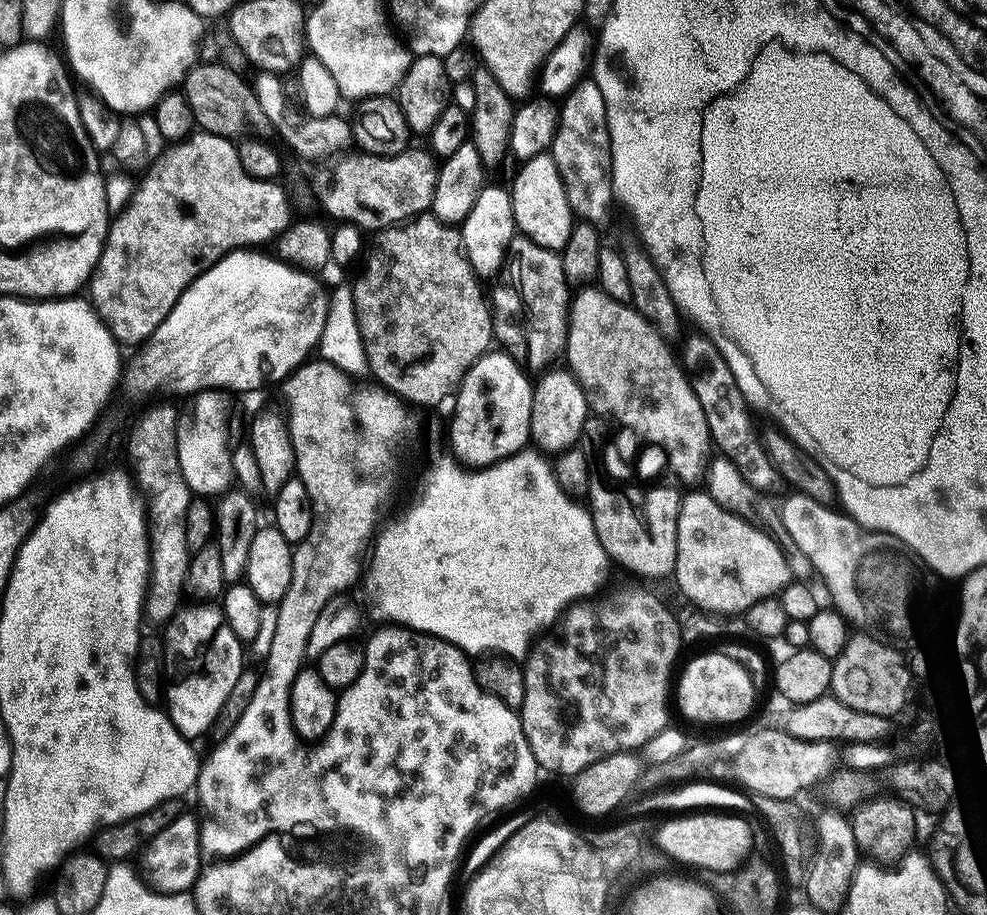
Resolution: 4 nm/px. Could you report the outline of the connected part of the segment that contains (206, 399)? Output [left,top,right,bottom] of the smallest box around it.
[176,390,234,498]

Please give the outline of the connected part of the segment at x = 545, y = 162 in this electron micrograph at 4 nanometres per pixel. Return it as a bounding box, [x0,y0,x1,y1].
[510,151,574,252]

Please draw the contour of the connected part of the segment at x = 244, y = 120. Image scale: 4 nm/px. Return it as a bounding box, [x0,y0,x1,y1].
[182,62,273,138]

